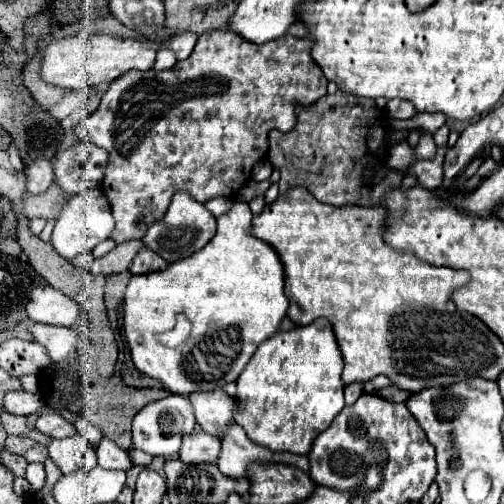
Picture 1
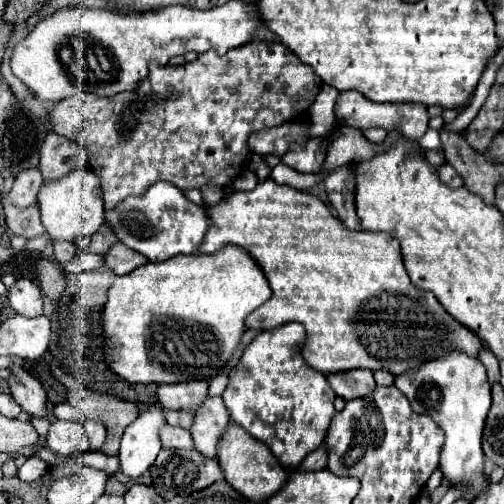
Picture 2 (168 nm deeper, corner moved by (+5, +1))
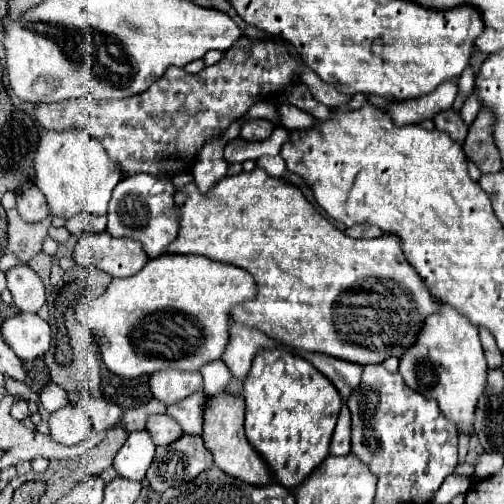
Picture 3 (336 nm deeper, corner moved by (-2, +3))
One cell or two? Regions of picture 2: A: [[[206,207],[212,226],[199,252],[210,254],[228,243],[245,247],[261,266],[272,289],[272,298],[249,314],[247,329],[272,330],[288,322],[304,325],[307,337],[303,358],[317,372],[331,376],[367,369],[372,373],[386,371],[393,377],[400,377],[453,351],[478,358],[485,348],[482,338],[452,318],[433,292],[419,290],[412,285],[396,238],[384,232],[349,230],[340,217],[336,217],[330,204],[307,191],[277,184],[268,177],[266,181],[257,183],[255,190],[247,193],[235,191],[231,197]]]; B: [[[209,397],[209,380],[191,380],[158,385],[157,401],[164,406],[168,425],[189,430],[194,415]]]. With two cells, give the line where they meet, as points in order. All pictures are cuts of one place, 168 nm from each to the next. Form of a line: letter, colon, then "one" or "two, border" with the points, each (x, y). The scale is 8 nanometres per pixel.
A: one
B: two, border (165, 409), (187, 409), (194, 414)

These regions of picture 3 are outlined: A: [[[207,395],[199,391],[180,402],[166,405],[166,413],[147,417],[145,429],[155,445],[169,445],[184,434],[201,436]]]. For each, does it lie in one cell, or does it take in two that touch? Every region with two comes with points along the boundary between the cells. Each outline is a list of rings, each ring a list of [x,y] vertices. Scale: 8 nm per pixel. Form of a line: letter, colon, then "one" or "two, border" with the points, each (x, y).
A: two, border (166, 413), (178, 424), (184, 433)

